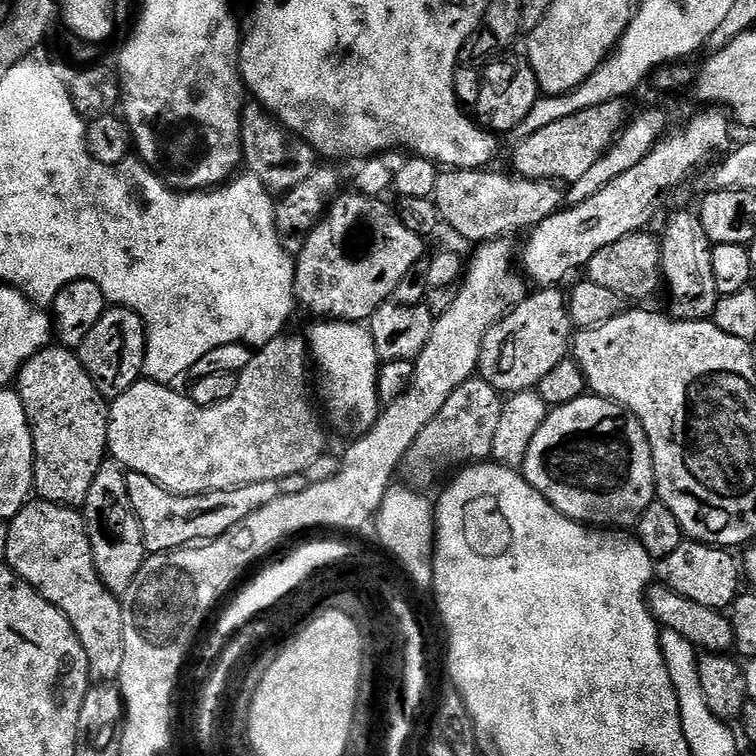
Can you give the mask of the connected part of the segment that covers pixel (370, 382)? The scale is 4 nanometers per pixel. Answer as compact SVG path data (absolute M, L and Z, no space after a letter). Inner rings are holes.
M317 319L306 331L310 360L320 367L320 396L324 399L323 415L327 423L340 432L363 434L382 411L382 401L376 389L376 379L382 363L376 353L371 331L355 320Z

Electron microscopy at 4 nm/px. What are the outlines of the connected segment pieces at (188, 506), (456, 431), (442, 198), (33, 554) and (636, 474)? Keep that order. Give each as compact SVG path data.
M128 472L125 478L127 494L130 494L130 506L140 523L145 553L175 552L197 542L217 540L230 526L250 518L254 510L270 506L281 496L275 480L270 482L250 482L246 486L231 488L225 492L202 492L199 496L179 496L176 492L158 486L146 474Z
M473 378L462 382L446 406L434 414L430 426L418 434L414 446L404 456L402 463L402 476L409 485L424 486L420 484L432 484L443 472L451 473L467 465L484 462L492 455L494 446L494 434L498 431L498 421L502 418L502 406L504 400L502 393L490 382Z
M454 168L444 170L437 175L436 185L431 199L435 201L439 219L449 224L464 240L499 240L511 237L511 232L531 230L546 218L559 212L565 203L566 196L559 183L551 180L527 180L515 174L492 172L493 170L473 170L470 168Z
M36 498L24 505L24 509L7 525L7 530L6 554L3 559L8 567L19 574L35 592L42 594L46 602L66 614L70 626L74 626L74 634L78 634L82 642L82 650L86 650L91 679L96 682L115 681L122 666L122 606L120 600L101 584L100 576L96 573L83 515L75 507L51 504Z
M585 394L574 402L566 402L566 406L551 409L546 422L542 422L542 430L538 430L538 434L534 434L534 442L530 442L522 471L530 486L534 486L534 490L545 496L563 516L589 526L627 529L635 525L646 506L657 499L654 458L646 430L642 430L638 418L627 408L602 396Z

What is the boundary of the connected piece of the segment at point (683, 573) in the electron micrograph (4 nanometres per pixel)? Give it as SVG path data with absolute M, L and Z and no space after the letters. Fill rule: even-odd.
M685 539L683 544L655 565L654 576L674 594L698 602L698 606L710 606L721 610L731 609L737 596L741 595L742 568L731 551L718 548L715 544L699 544L696 540Z

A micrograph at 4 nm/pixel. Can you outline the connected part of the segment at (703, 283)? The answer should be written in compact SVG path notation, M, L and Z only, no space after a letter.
M695 211L692 212L676 212L664 224L664 236L659 237L660 241L660 270L662 273L663 287L668 287L668 308L666 307L667 315L671 316L673 320L711 320L716 304L720 300L718 294L718 286L714 286L714 269L712 269L712 260L710 254L712 253L713 242L706 234L706 229L702 227L699 215Z

